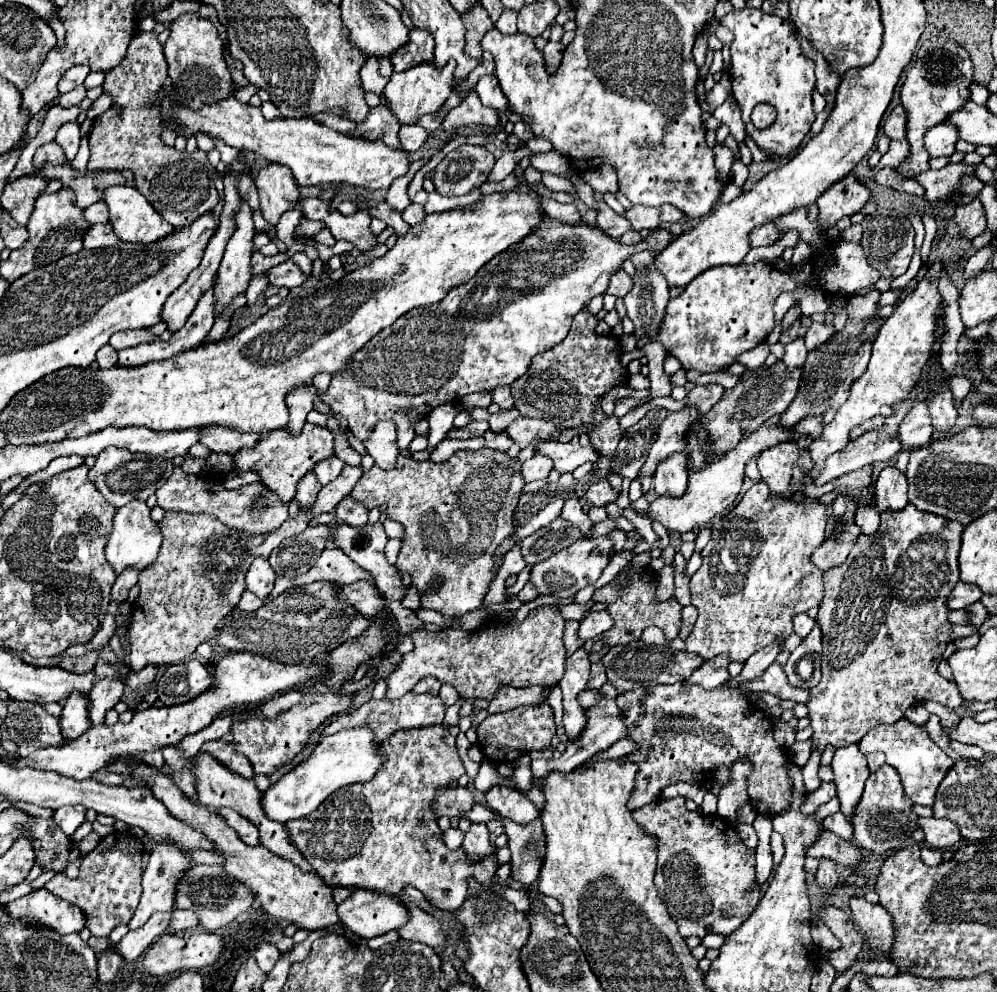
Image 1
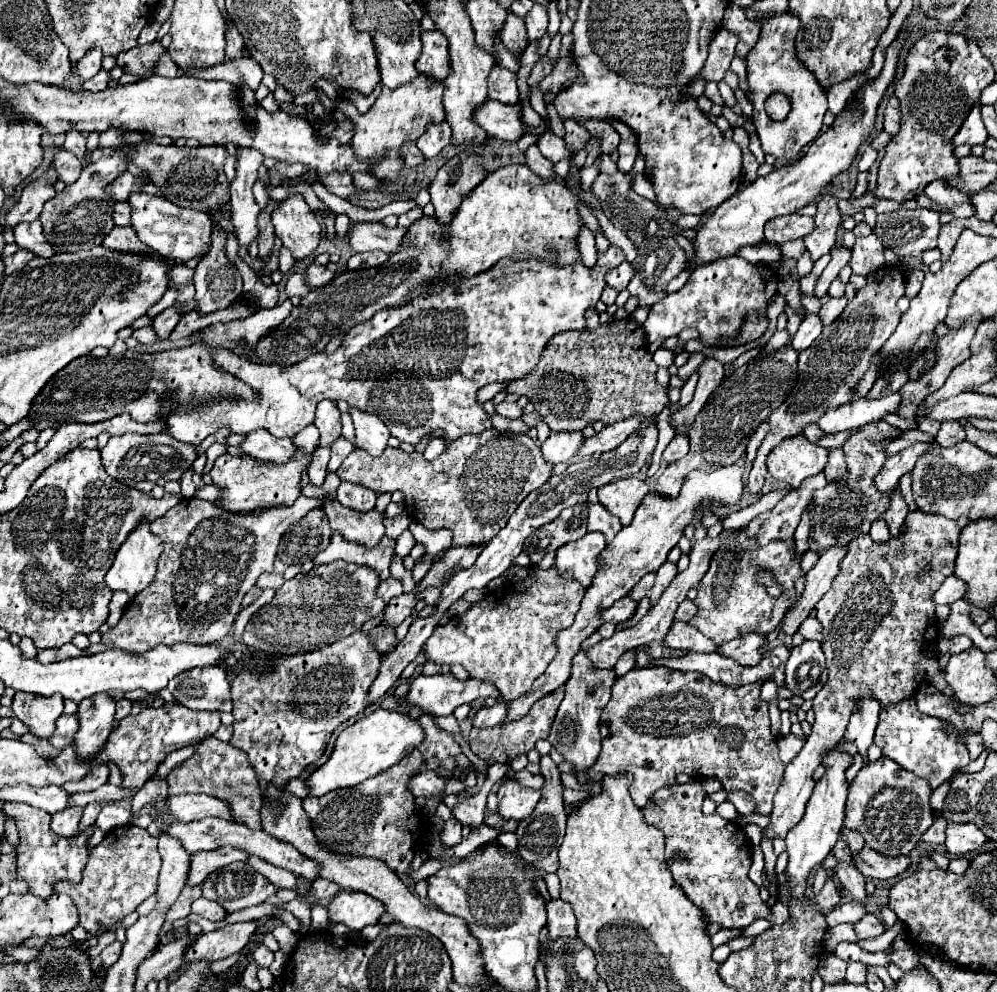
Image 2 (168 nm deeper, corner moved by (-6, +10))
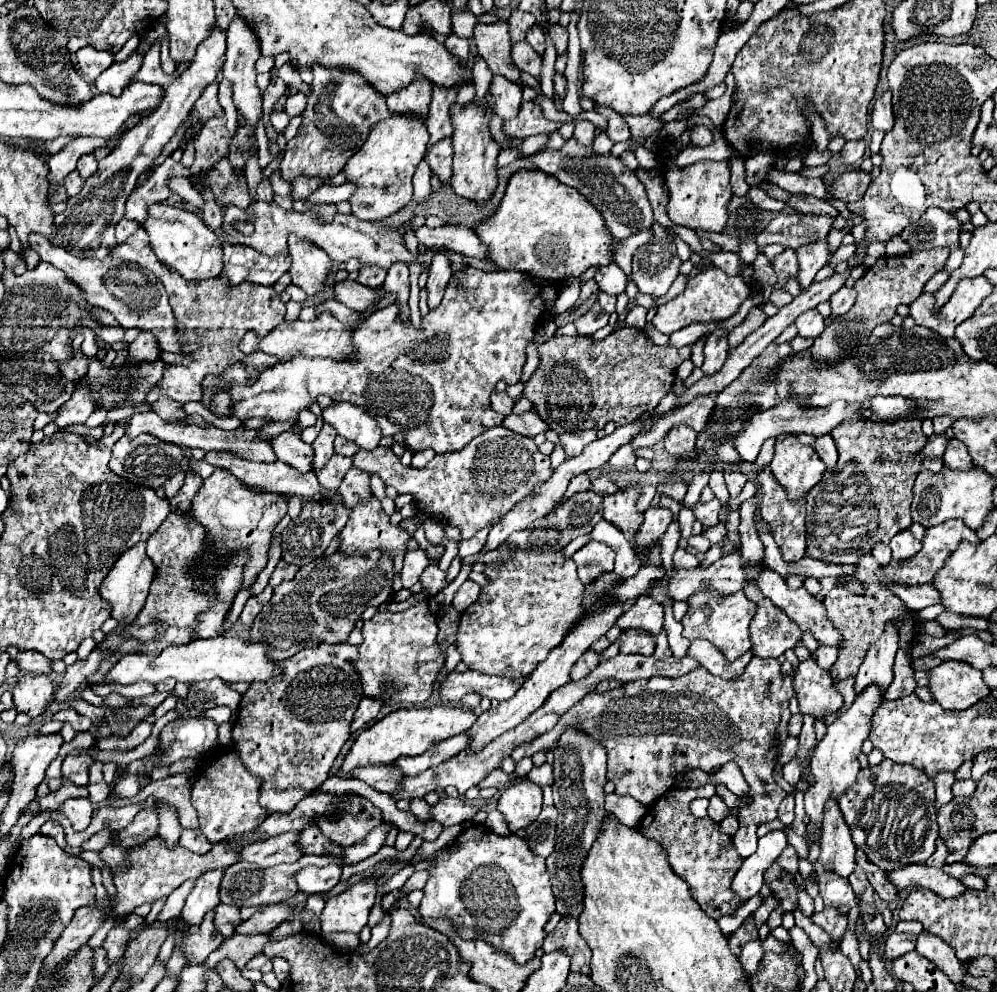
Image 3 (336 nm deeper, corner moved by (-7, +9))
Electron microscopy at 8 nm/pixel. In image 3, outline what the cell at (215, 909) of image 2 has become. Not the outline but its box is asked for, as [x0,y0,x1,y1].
[215,905,241,939]

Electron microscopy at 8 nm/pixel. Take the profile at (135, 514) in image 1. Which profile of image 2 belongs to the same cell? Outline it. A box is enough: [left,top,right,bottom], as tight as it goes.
[106,522,162,598]

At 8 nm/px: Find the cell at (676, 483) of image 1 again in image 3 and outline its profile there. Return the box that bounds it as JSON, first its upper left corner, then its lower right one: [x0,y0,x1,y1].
[665,427,697,457]

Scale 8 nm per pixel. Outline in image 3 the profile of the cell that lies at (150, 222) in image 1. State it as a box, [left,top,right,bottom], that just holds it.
[143,205,223,279]

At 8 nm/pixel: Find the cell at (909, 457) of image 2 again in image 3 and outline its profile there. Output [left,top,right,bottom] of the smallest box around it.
[923,433,949,457]

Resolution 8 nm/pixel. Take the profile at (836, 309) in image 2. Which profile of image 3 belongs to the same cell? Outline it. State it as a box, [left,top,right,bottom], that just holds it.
[831,287,857,317]

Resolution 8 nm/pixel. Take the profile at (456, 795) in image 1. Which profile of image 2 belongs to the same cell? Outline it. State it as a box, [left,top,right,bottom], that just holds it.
[410,772,446,798]

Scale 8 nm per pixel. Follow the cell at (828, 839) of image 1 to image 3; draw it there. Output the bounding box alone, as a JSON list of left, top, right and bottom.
[889,865,967,899]

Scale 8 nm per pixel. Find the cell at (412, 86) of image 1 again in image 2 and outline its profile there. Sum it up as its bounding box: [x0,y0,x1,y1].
[334,74,444,180]

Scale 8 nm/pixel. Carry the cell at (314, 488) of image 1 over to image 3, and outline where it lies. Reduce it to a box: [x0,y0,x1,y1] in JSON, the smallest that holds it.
[313,425,337,471]

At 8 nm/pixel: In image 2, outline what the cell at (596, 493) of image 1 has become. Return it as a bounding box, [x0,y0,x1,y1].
[598,478,648,526]

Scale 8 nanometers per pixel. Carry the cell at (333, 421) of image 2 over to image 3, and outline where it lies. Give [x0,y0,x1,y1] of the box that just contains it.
[301,418,324,444]

